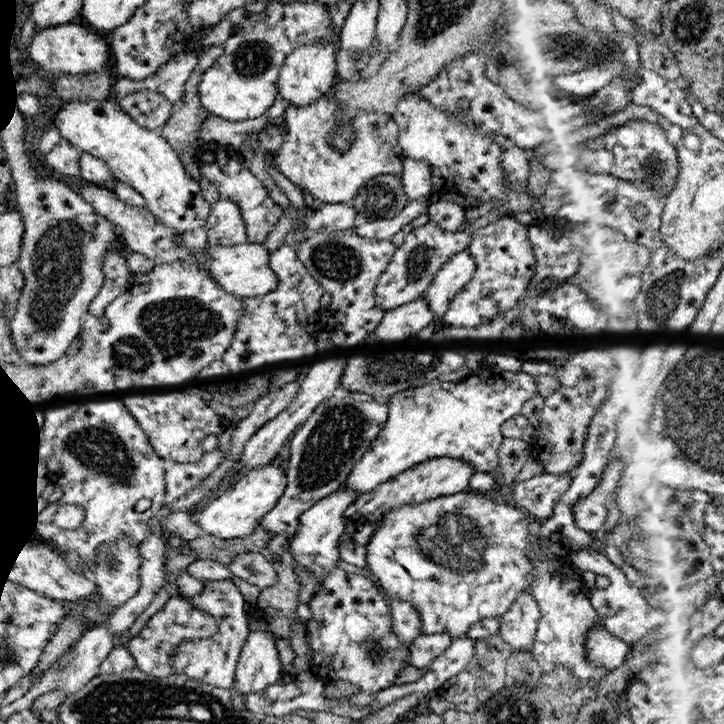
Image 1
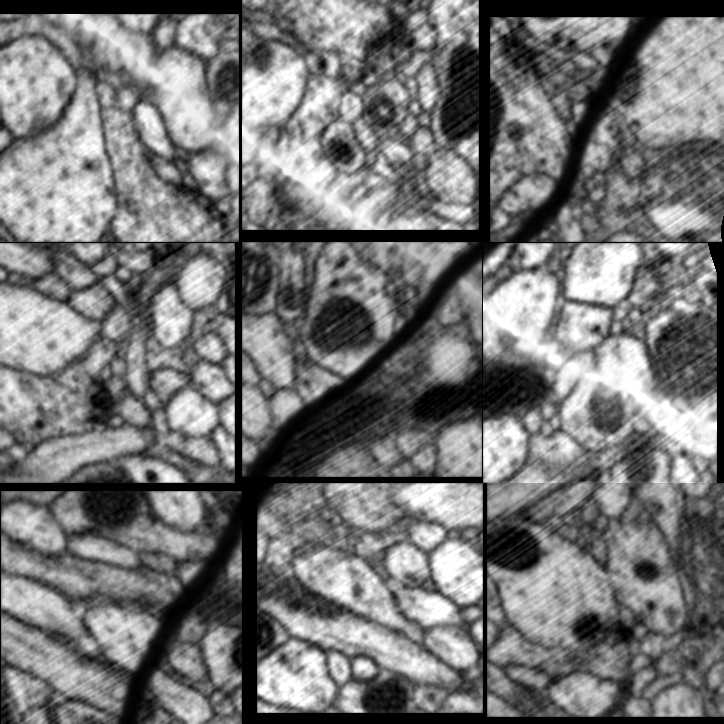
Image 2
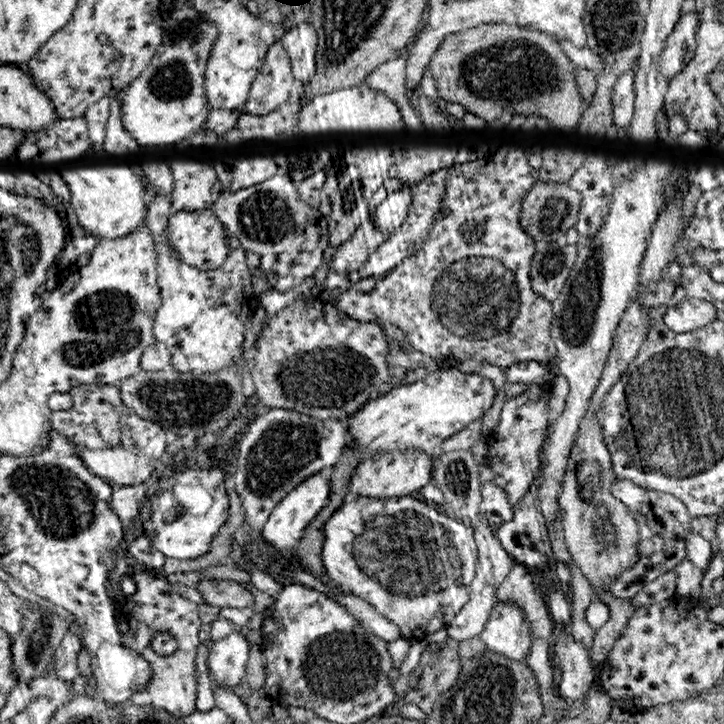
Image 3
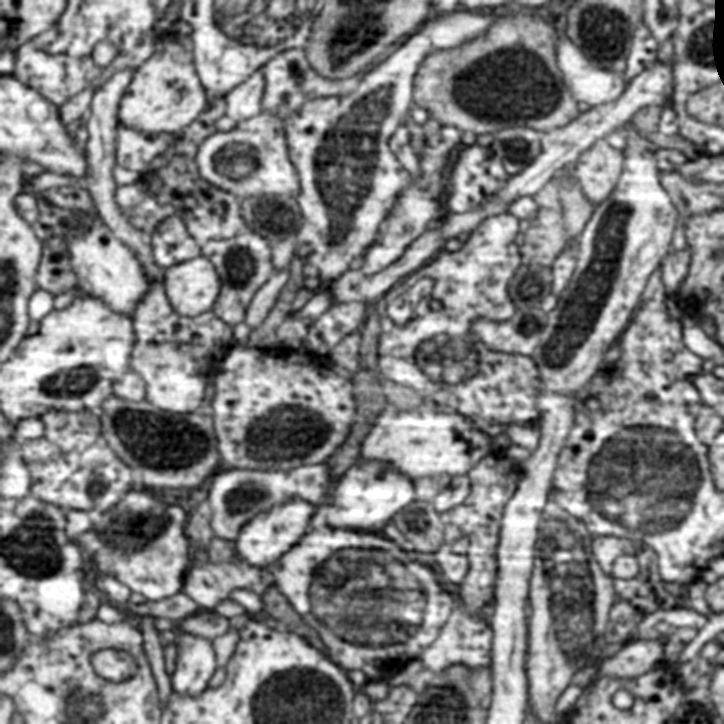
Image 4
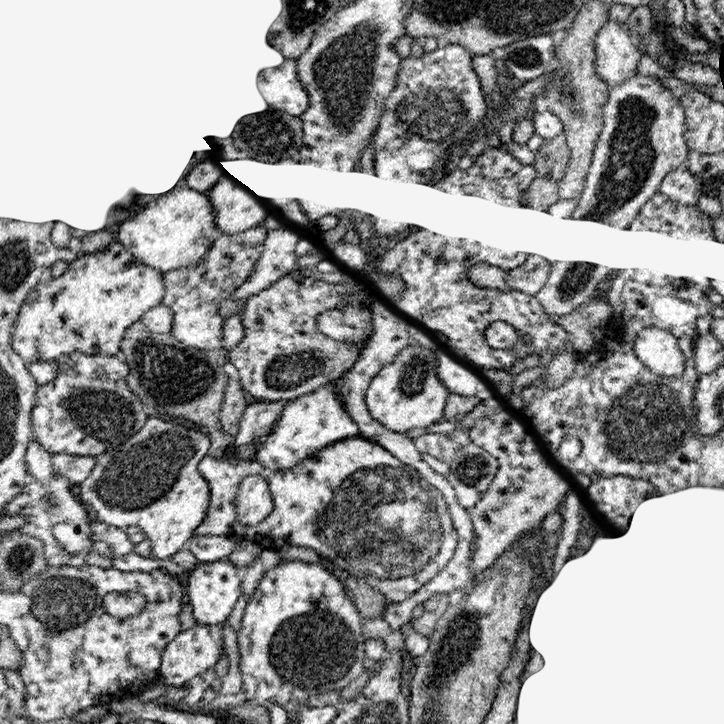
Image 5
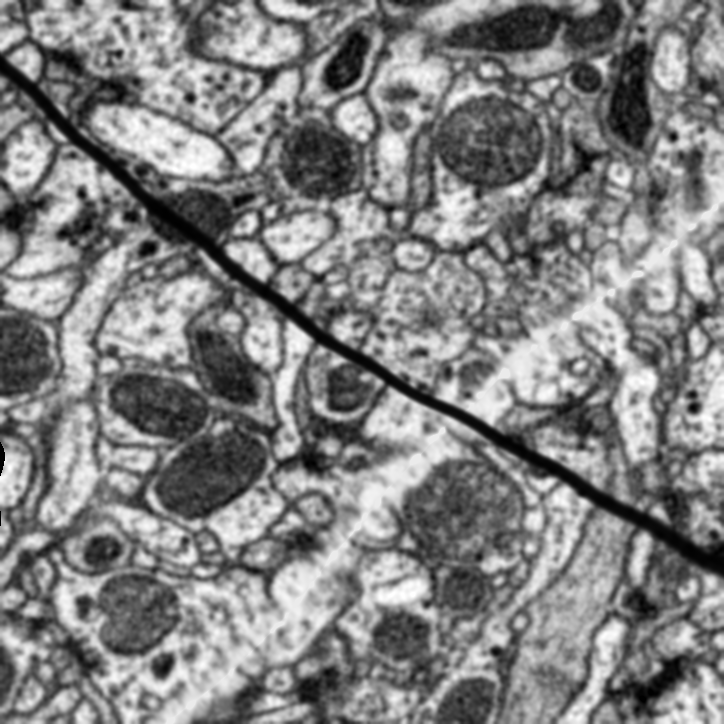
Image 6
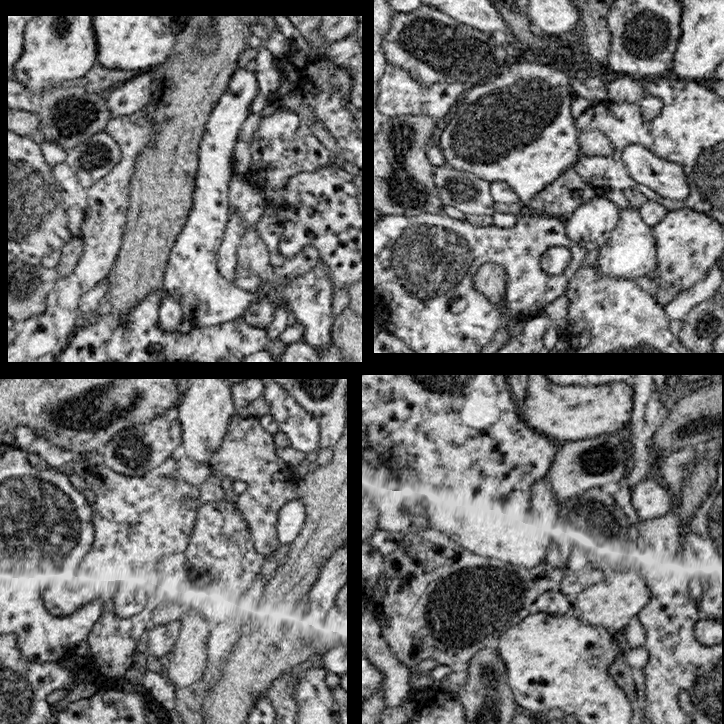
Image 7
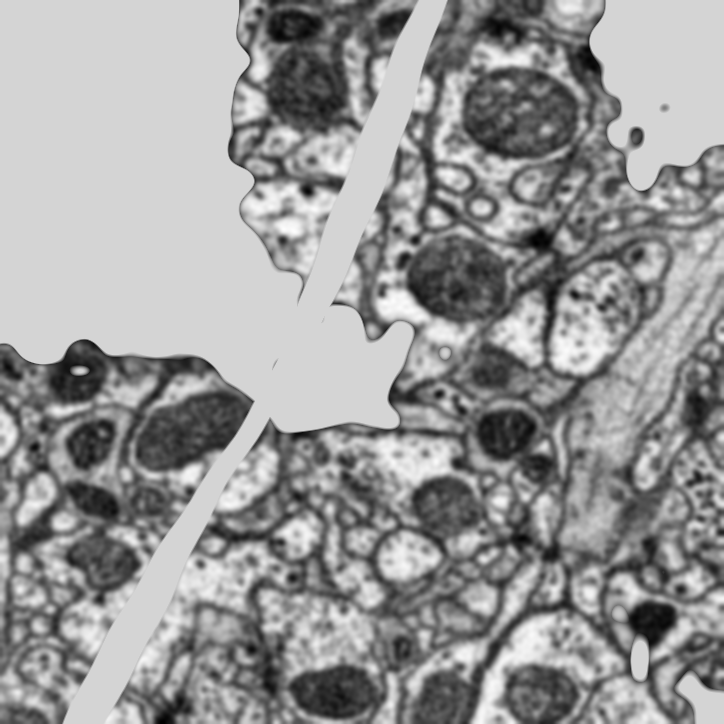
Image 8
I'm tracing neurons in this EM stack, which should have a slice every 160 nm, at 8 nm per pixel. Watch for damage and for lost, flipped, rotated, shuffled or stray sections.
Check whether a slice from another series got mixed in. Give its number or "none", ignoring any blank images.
2

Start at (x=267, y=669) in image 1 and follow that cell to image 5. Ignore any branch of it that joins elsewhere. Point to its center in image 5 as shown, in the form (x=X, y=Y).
(x=214, y=589)

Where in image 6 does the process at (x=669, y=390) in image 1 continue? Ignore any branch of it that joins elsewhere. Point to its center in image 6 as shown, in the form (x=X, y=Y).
(x=715, y=408)

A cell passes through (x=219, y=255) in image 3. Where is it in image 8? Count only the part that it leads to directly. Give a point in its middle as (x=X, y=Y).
(x=338, y=154)

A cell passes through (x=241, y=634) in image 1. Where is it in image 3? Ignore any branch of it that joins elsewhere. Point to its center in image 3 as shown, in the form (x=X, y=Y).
(x=156, y=606)

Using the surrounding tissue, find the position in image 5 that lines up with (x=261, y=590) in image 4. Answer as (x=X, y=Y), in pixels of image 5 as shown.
(x=280, y=517)

